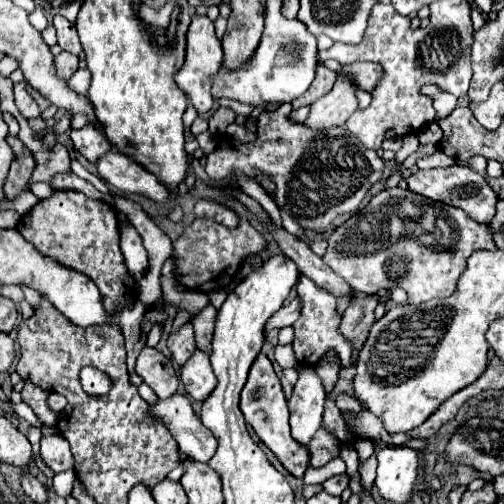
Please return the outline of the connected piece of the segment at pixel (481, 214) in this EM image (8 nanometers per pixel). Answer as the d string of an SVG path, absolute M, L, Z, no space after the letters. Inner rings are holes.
M449 166L449 168L433 168L433 170L419 170L407 178L409 190L431 198L439 200L445 204L453 204L461 210L465 210L473 220L481 220L483 224L489 224L491 218L495 216L495 204L497 204L497 194L493 188L479 176L477 172L469 170L467 166Z

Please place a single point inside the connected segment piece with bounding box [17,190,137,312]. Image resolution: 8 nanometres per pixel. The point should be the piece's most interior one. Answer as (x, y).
(73, 229)

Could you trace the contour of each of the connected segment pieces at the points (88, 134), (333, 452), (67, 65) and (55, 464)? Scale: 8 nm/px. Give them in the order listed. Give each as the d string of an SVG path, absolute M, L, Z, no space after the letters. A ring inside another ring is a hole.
M83 126L81 130L71 130L71 140L73 146L79 154L83 154L89 162L97 162L101 156L105 156L105 152L109 152L113 146L109 144L109 140L93 126Z
M320 426L317 434L313 436L313 440L309 444L309 454L311 454L311 466L315 466L315 468L327 464L331 458L335 458L339 454L337 442L323 426Z
M61 52L59 56L55 56L55 68L57 68L57 74L59 74L61 78L65 78L65 80L69 80L71 74L79 68L77 64L79 64L79 60L77 60L75 54Z
M61 434L41 438L41 458L53 474L73 470L73 456L69 450L69 442Z

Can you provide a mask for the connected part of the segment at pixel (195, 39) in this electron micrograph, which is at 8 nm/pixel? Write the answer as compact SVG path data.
M193 14L191 18L191 24L189 24L189 30L187 30L187 54L185 54L185 60L183 60L183 66L175 72L175 82L181 90L185 90L185 94L189 96L191 104L197 108L199 114L205 114L207 110L213 108L215 100L211 96L211 84L209 84L209 76L213 72L217 72L217 68L221 66L223 62L223 50L221 50L221 42L219 38L215 36L215 30L213 30L213 22L207 18L207 16L199 16L199 14Z

